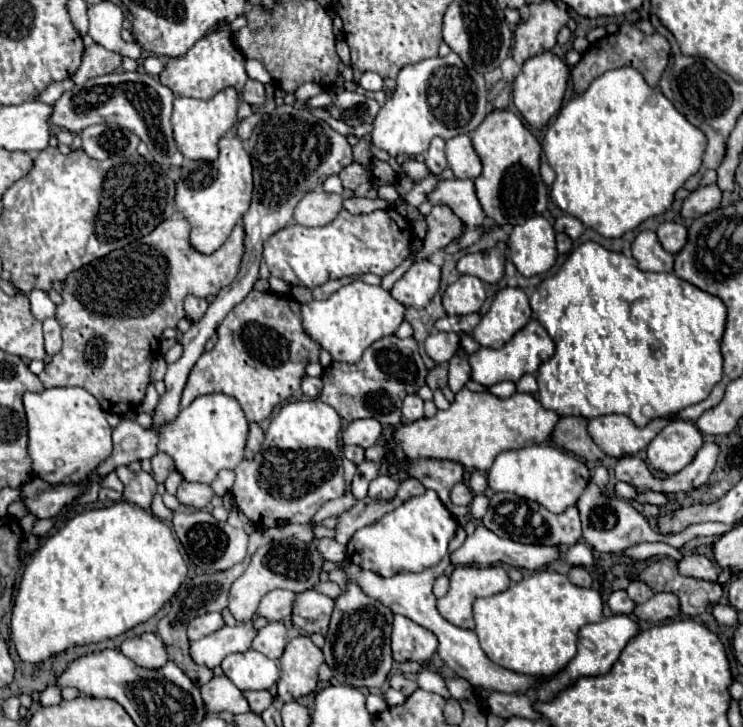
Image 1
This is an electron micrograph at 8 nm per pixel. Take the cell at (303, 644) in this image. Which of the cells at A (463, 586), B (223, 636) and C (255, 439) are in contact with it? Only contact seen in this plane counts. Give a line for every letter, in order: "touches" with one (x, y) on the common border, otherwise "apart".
A: apart
B: apart
C: apart

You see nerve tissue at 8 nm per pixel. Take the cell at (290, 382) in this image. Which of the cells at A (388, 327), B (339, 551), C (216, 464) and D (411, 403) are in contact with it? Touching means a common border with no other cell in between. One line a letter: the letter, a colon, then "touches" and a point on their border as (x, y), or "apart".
A: touches (305, 331)
B: apart
C: touches (227, 395)
D: apart

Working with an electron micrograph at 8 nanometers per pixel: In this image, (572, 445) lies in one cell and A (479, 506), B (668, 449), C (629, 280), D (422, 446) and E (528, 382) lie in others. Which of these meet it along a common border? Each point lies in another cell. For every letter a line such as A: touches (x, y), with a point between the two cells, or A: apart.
A: apart
B: apart
C: touches (575, 415)
D: touches (553, 428)
E: apart

